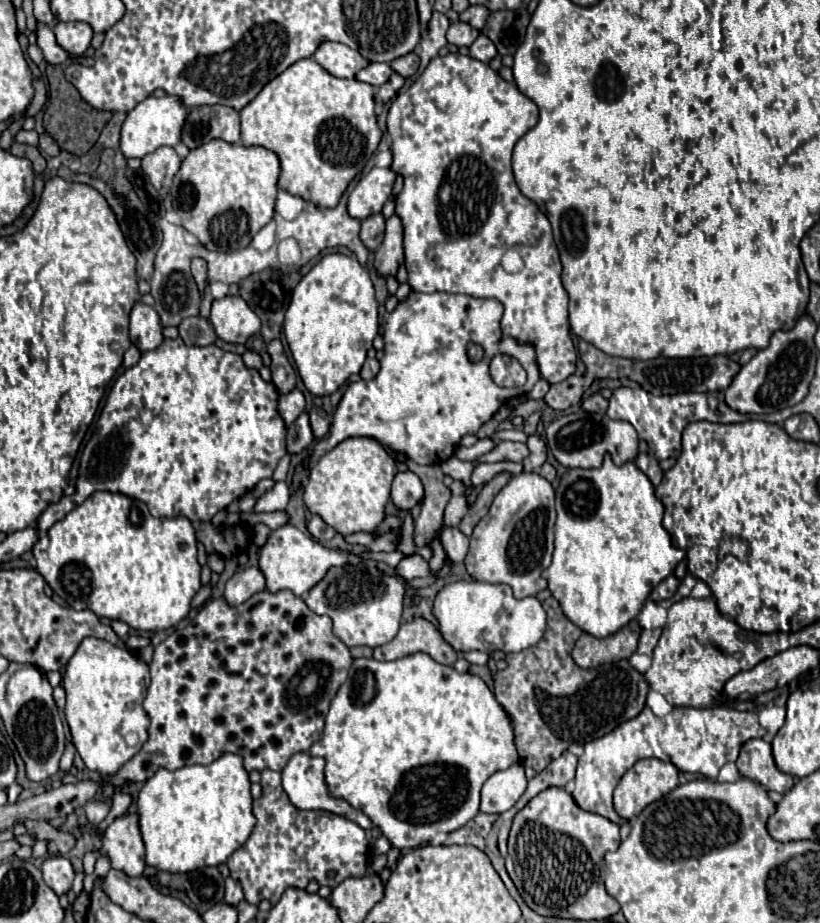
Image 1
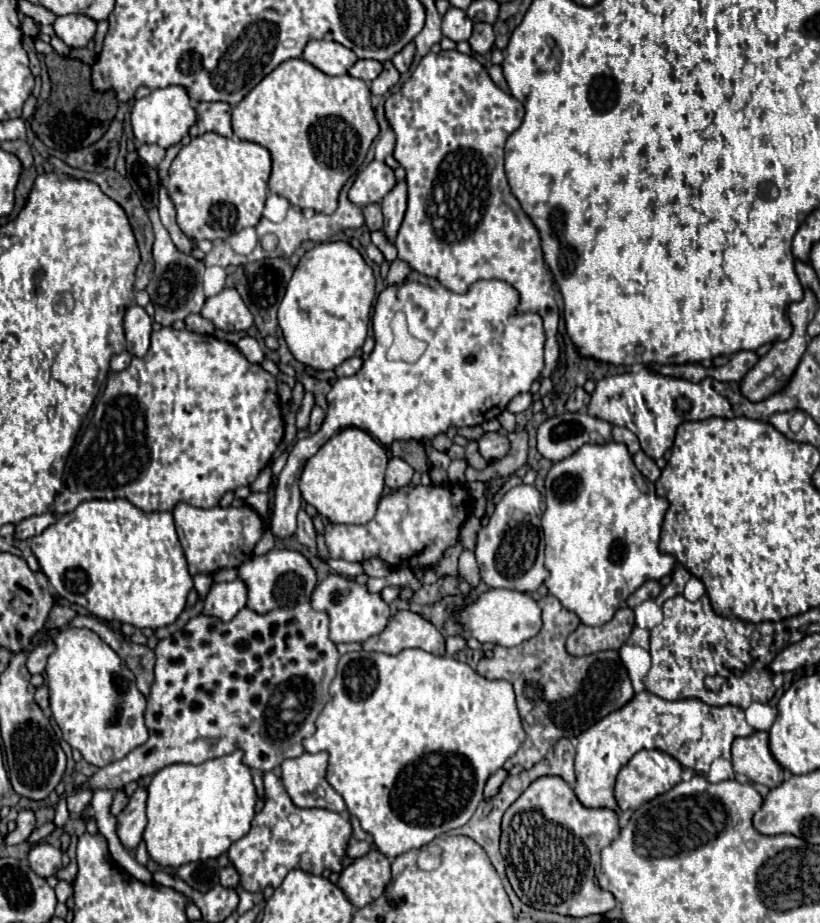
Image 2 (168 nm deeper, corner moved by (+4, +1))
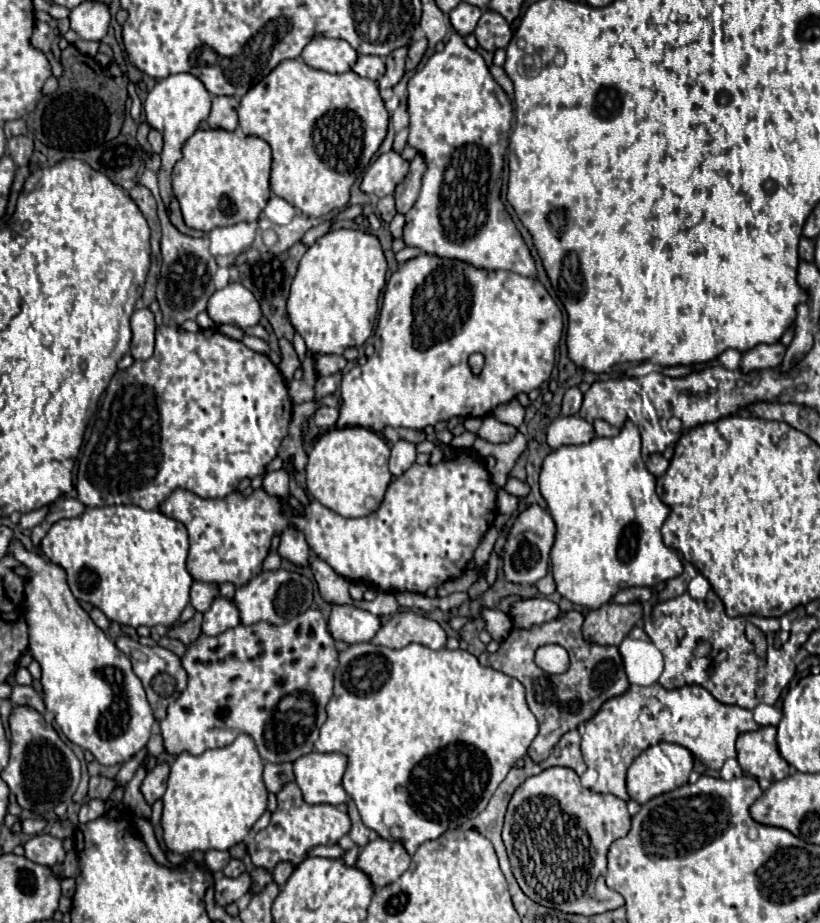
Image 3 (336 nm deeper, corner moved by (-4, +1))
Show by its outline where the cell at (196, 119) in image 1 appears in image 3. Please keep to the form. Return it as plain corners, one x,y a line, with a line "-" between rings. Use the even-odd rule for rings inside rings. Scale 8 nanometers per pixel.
214,96
212,98
212,112
208,116
210,128
224,128
236,130
238,126
238,100
234,96

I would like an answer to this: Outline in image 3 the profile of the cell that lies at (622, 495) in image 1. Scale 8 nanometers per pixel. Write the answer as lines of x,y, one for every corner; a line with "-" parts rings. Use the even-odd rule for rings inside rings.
626,420
618,436
596,436
586,444
560,446
552,450
540,470
540,494
556,522
556,542
552,548
552,570
556,590
570,602
586,608
600,608
610,602
620,588
648,586
680,576
680,554
662,542
660,528
668,516
668,506
656,494
656,478
646,470
640,458
640,432

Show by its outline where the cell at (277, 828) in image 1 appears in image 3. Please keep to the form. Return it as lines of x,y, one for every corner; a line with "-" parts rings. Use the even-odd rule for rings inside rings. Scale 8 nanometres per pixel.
296,784
284,786
276,798
278,798
278,808
272,814
270,824
262,832
258,832
254,836
254,842
248,846
248,854
254,866
260,866
272,872
274,866
282,860
300,864
312,846
318,846
318,844
332,846
350,832
350,818
346,812
338,810
332,804
314,804
314,806
306,804

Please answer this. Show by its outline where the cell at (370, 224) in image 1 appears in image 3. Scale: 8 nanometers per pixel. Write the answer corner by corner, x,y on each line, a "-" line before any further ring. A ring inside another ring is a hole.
388,194
388,196
380,198
380,200
378,200
378,210
380,210
380,218
382,218
384,222
390,222
390,220
394,218
394,214
396,214
394,196
392,196
392,194

